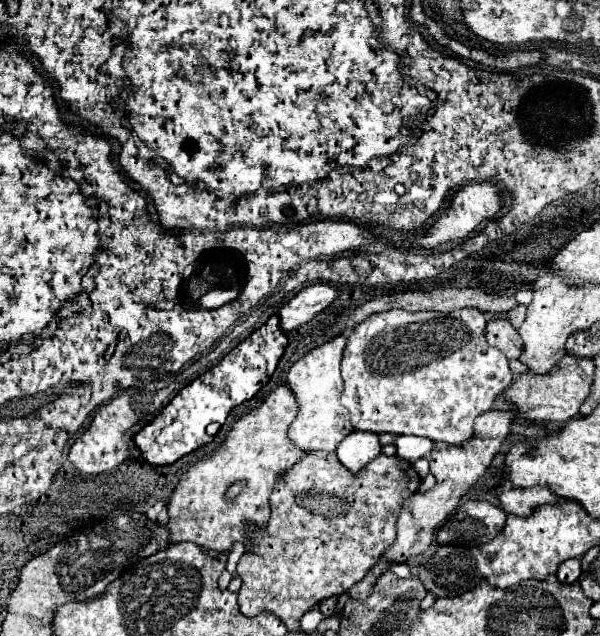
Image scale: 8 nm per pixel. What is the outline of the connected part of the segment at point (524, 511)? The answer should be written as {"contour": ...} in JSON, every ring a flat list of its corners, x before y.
{"contour":[[540,485,528,489,508,489,502,491,498,499,502,503,502,509,516,517,530,517,536,507,558,503,558,497,550,489]]}

